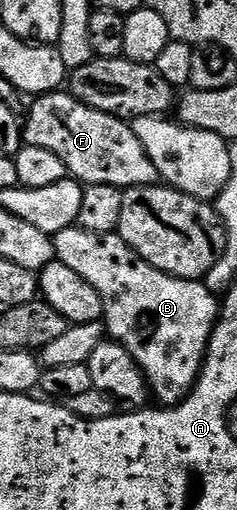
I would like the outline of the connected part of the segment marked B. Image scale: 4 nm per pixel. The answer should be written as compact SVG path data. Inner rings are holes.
M74 227L56 233L53 237L53 246L57 252L56 260L62 261L67 267L71 267L71 271L75 271L75 275L83 275L83 279L87 279L87 283L91 283L91 287L95 287L95 291L99 291L99 299L103 303L103 311L105 312L103 318L104 332L112 340L118 341L127 351L127 355L131 355L131 359L135 359L135 363L139 363L141 373L145 376L145 382L149 385L152 400L161 407L172 407L181 401L187 400L197 383L197 376L201 373L201 367L205 363L205 355L209 351L209 339L219 320L218 298L206 287L204 280L184 281L182 277L172 277L155 267L151 267L151 263L147 263L136 251L131 247L127 247L127 243L118 233L96 233L95 231Z

